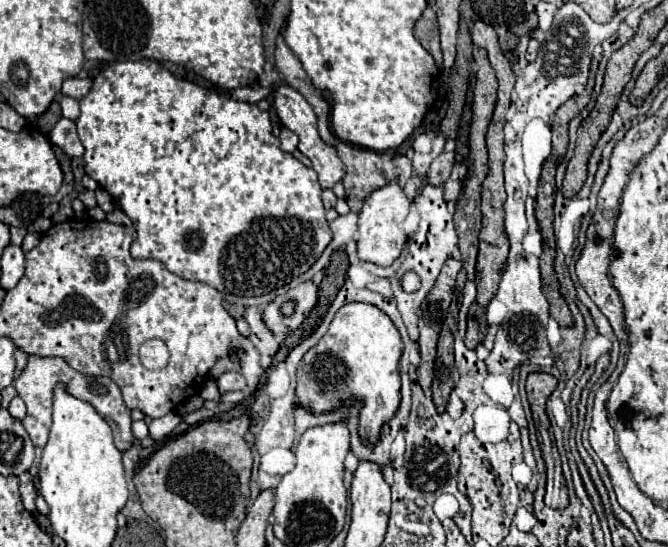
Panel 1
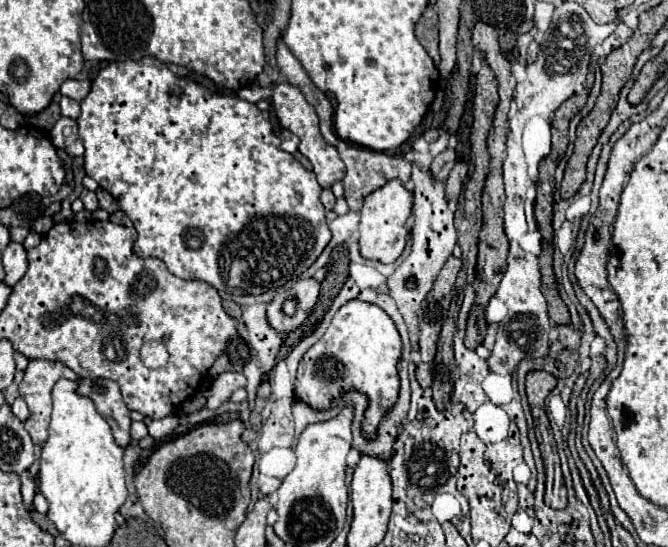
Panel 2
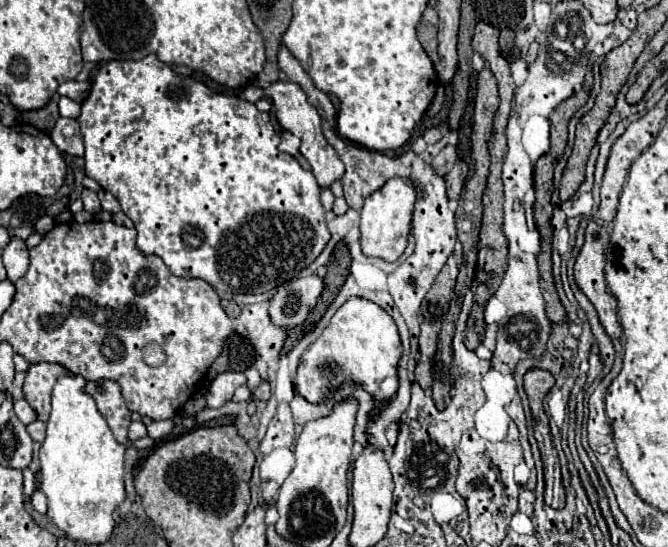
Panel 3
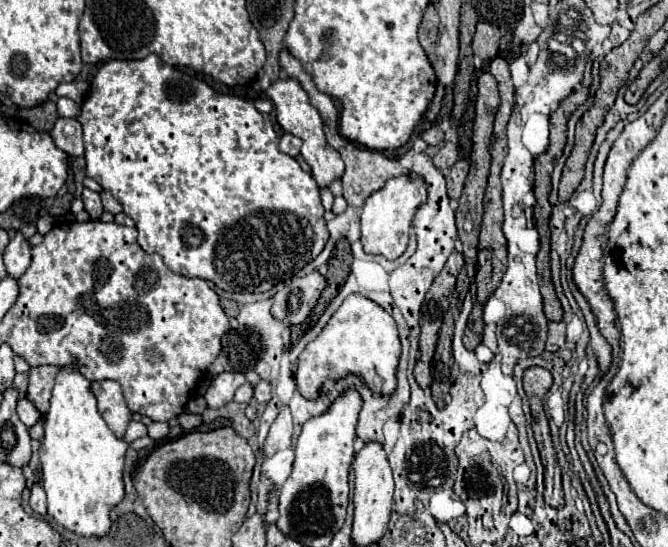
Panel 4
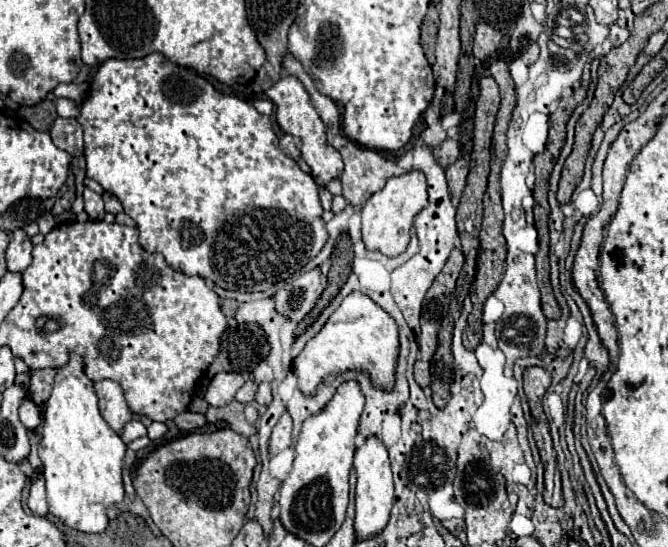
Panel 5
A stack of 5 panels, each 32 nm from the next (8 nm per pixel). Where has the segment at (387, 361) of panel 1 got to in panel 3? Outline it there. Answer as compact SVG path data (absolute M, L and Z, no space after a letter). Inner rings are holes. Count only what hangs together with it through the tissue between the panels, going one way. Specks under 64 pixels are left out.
M352 296L332 316L322 336L304 350L298 364L296 390L306 400L316 402L320 396L324 396L324 388L328 388L328 384L338 386L354 380L376 400L386 402L398 390L396 368L400 354L402 344L392 316L388 316L388 312L384 312L378 304Z

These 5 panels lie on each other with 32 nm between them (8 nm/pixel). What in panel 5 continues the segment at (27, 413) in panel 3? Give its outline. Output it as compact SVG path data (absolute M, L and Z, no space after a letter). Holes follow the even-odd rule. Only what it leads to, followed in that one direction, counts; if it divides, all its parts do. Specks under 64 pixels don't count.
M26 400L26 402L20 406L20 420L22 420L22 424L24 424L28 430L40 428L40 426L42 426L42 408L36 406L32 400Z

